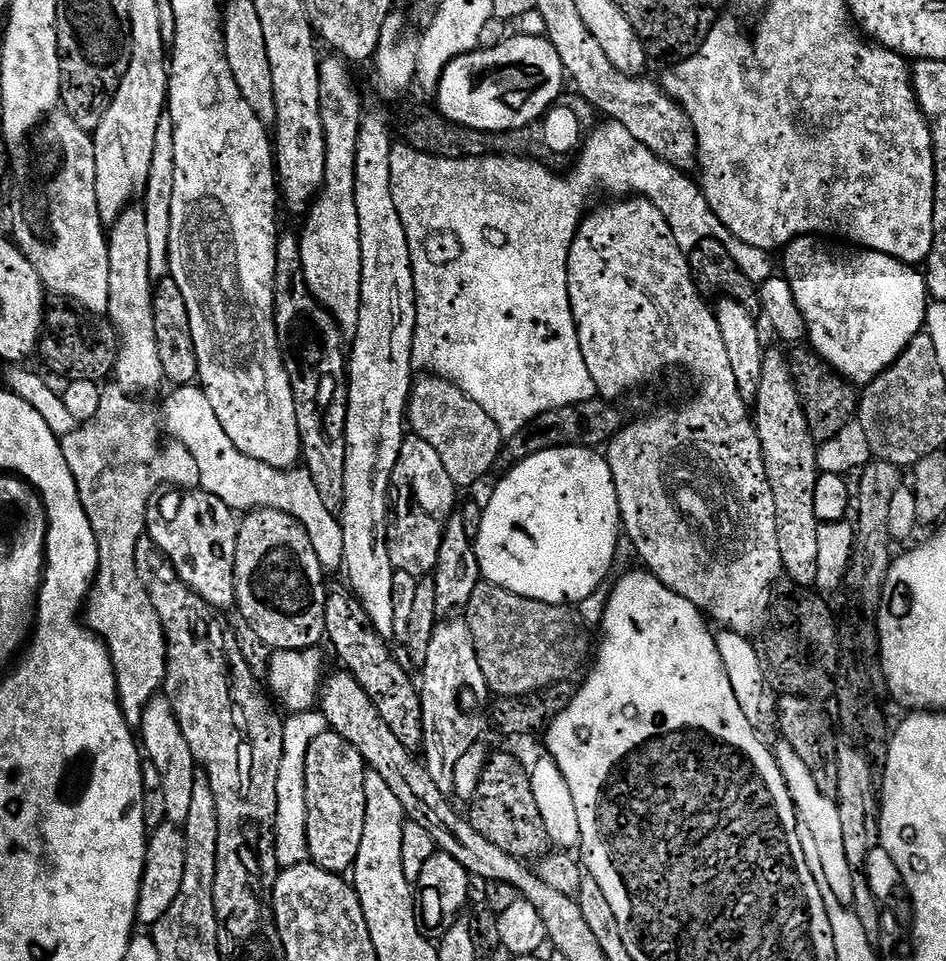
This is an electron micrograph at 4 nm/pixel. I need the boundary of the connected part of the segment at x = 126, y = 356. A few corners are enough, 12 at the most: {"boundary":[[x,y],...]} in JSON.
{"boundary":[[147,218],[111,225],[107,319],[121,379],[165,383],[152,309]]}

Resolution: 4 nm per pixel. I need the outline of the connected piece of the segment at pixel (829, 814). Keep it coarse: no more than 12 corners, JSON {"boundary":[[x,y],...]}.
{"boundary":[[774,744],[796,815],[842,906],[855,909],[853,861],[837,801],[794,746]]}

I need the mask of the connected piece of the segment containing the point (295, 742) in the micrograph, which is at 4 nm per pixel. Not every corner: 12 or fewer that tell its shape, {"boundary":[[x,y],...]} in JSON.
{"boundary":[[318,710],[285,719],[275,856],[312,860],[320,821],[309,788]]}

